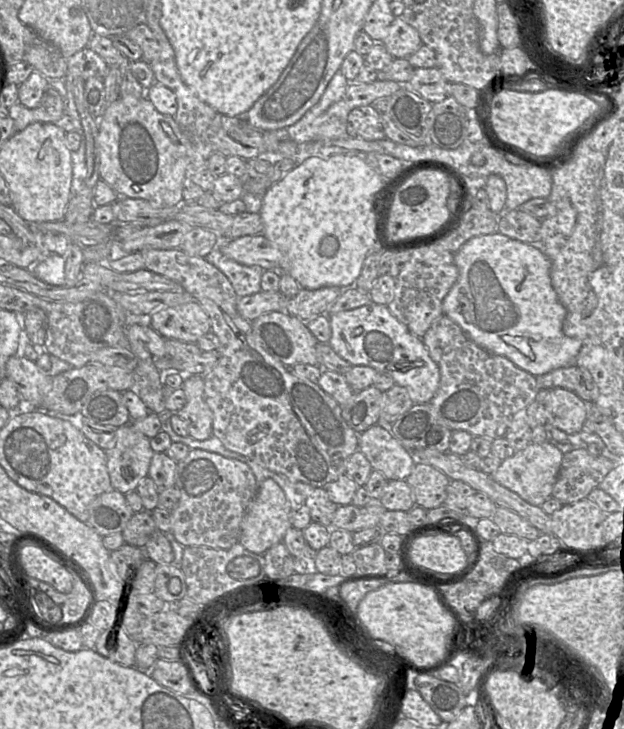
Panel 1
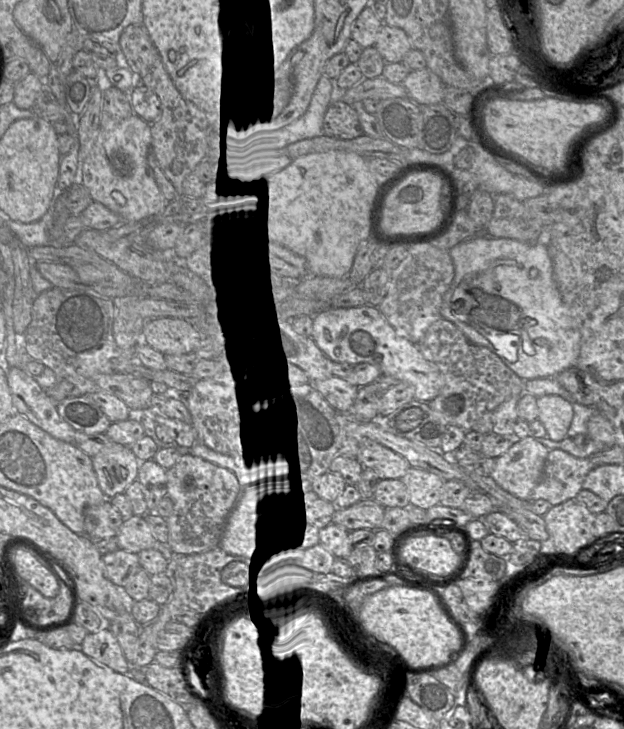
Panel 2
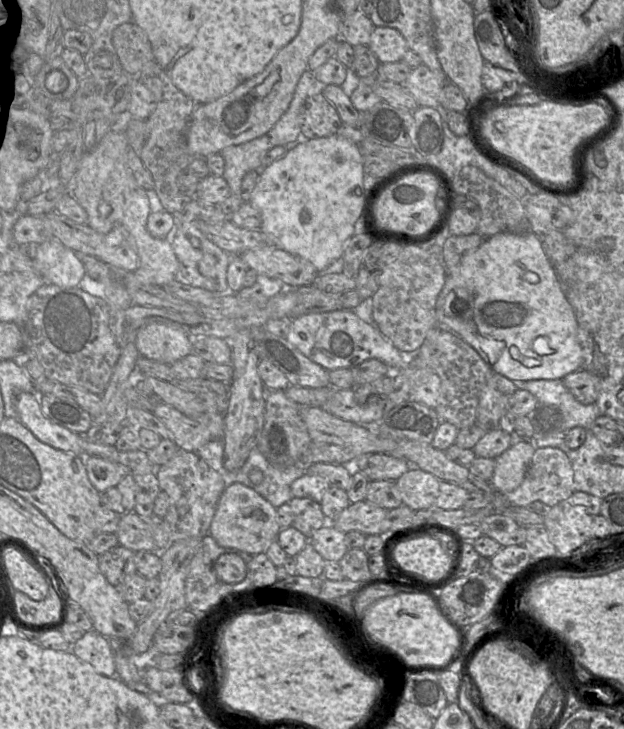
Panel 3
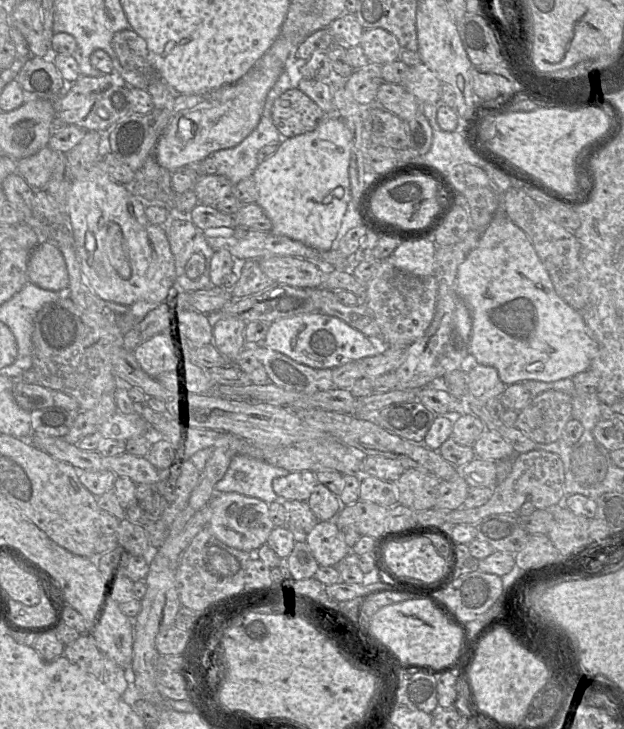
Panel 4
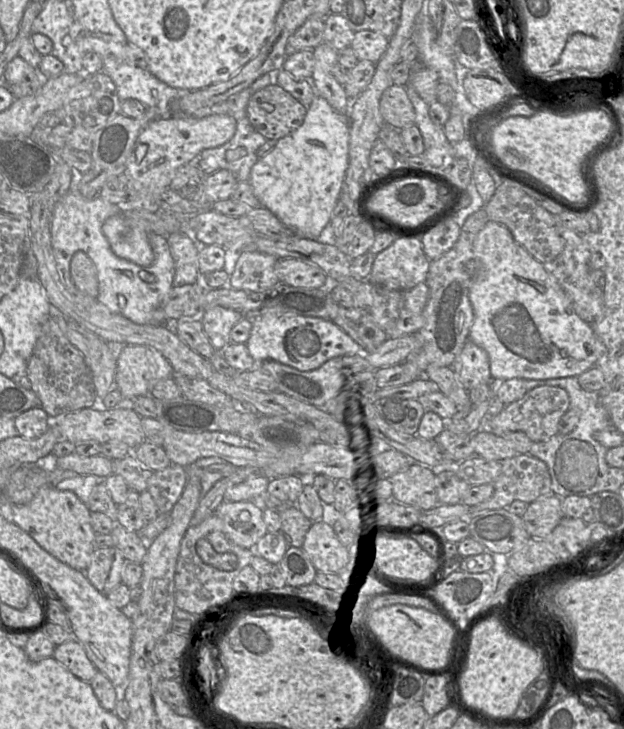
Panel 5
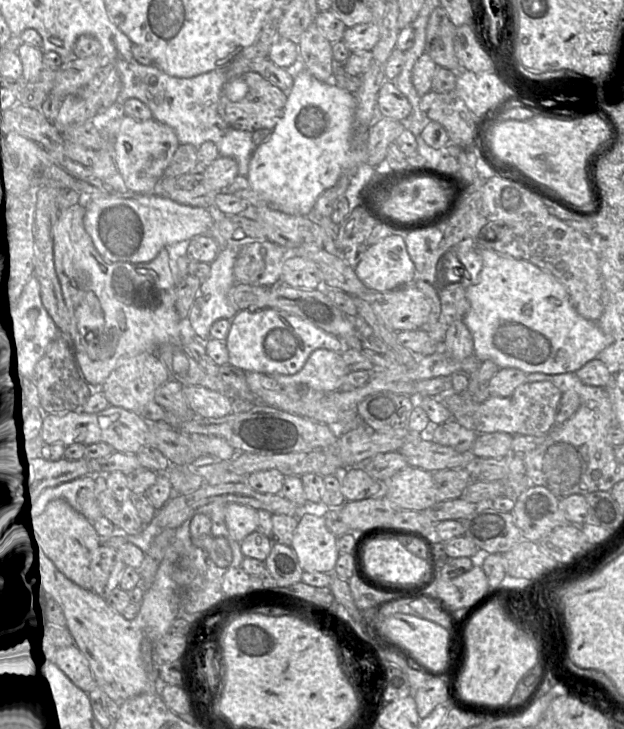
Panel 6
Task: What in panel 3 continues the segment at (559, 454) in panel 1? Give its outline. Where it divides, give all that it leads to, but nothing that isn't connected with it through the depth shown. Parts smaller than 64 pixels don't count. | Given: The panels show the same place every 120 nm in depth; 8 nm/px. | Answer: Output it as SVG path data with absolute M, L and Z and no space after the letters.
M515 437L513 444L495 458L491 485L498 493L508 494L522 483L536 448L528 439Z

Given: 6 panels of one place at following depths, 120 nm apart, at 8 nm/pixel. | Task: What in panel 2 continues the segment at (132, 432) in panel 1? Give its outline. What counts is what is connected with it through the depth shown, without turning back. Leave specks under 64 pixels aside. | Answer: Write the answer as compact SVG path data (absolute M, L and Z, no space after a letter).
M112 441L92 458L98 485L107 499L124 493L137 480L140 463L129 446Z

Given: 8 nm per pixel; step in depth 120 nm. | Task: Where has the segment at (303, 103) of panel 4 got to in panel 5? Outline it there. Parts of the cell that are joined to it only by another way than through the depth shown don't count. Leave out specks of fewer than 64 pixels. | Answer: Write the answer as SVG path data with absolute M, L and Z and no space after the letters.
M271 84L251 95L246 112L257 132L266 139L279 140L300 127L307 108L281 86Z

